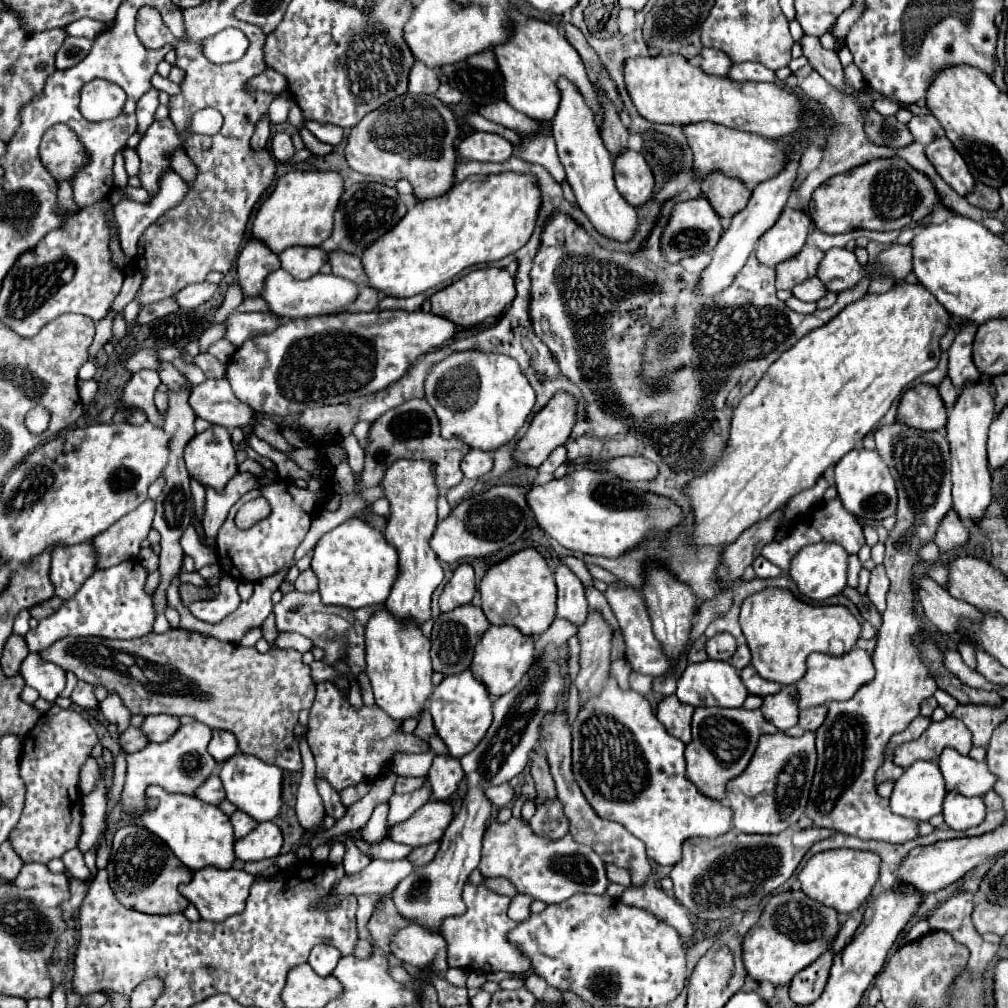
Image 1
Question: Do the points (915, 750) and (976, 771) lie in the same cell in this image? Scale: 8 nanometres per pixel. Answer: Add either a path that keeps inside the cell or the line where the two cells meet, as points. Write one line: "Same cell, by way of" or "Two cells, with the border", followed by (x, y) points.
Two cells, with the border (938, 761), (941, 752), (943, 752), (945, 748), (954, 748), (955, 750), (957, 750), (957, 752), (960, 752), (961, 754), (969, 755)

